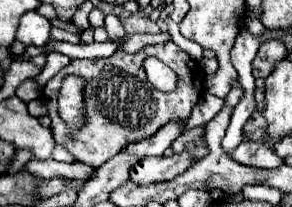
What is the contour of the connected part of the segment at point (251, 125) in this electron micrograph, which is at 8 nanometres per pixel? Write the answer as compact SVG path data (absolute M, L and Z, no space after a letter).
M255 111L255 113L251 115L251 119L245 123L243 131L251 137L251 141L255 141L255 139L263 139L263 127L265 127L263 115L261 115L259 111Z

